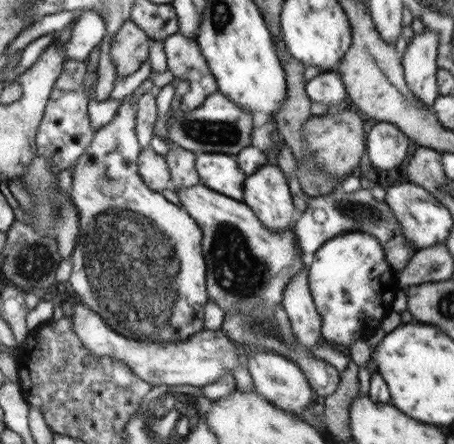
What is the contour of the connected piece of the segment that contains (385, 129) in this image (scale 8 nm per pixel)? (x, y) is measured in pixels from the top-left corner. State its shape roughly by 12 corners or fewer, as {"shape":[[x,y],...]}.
{"shape":[[375,122],[365,142],[374,171],[390,171],[408,157],[409,137]]}

